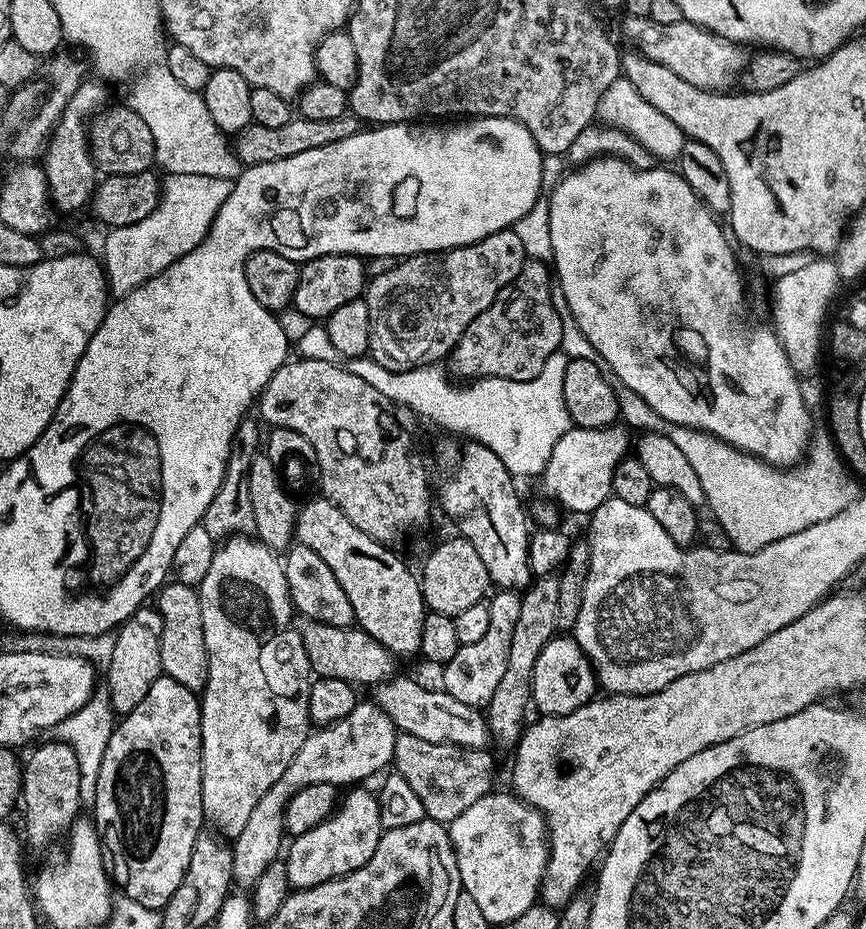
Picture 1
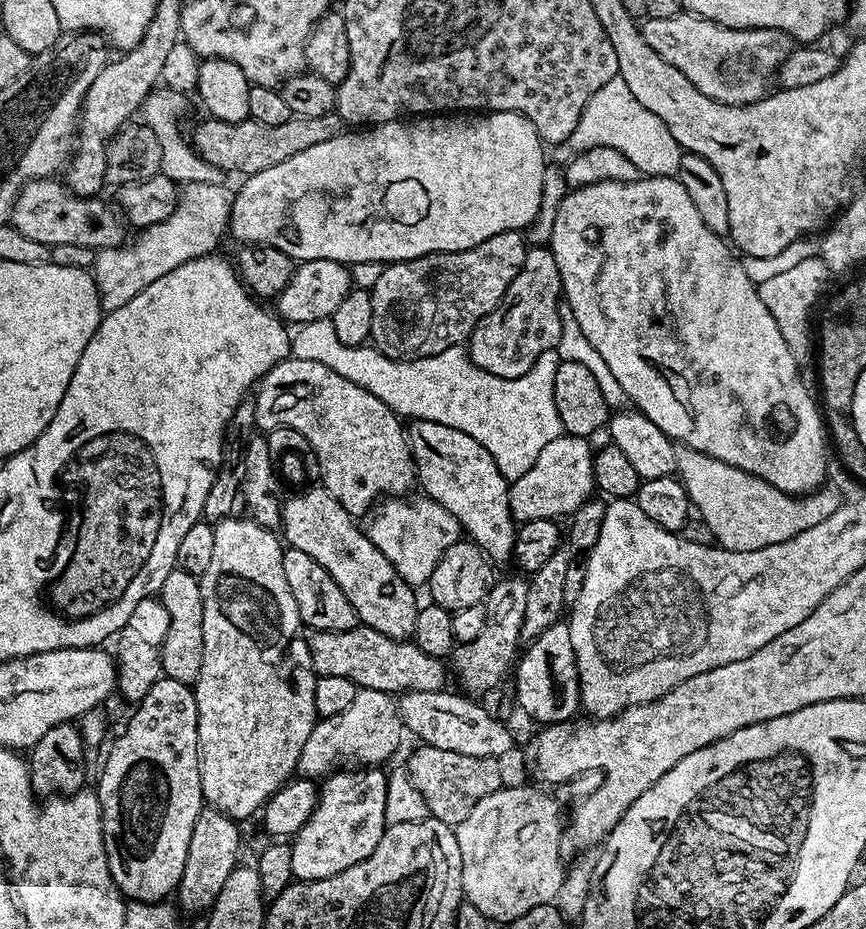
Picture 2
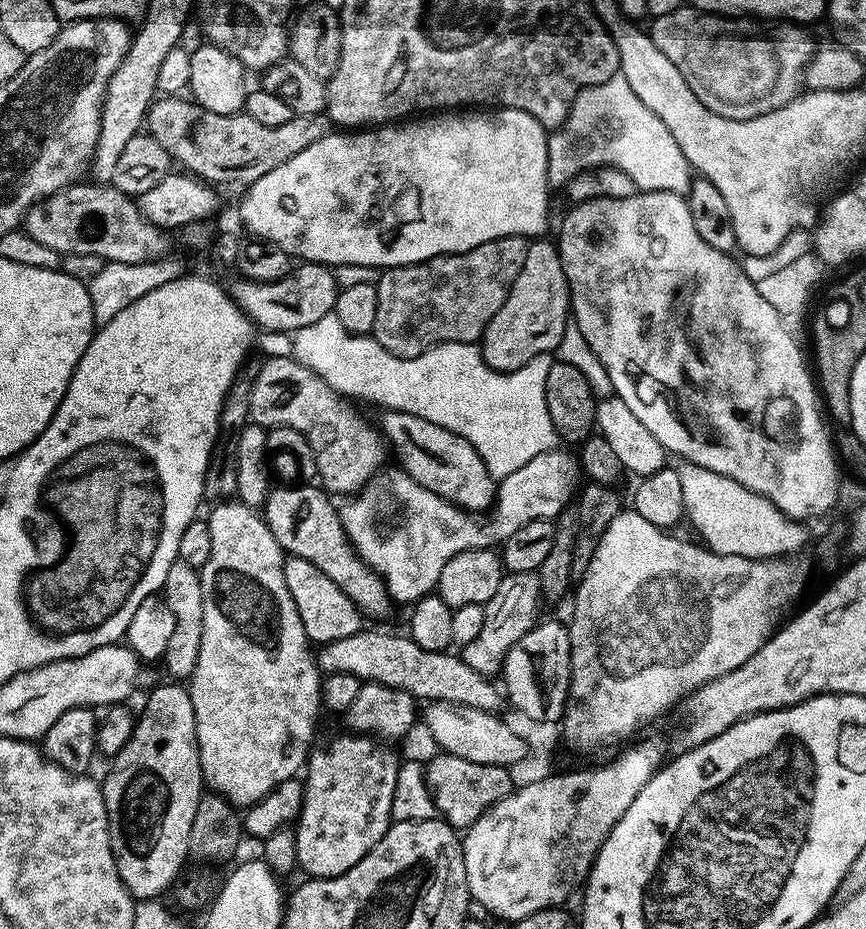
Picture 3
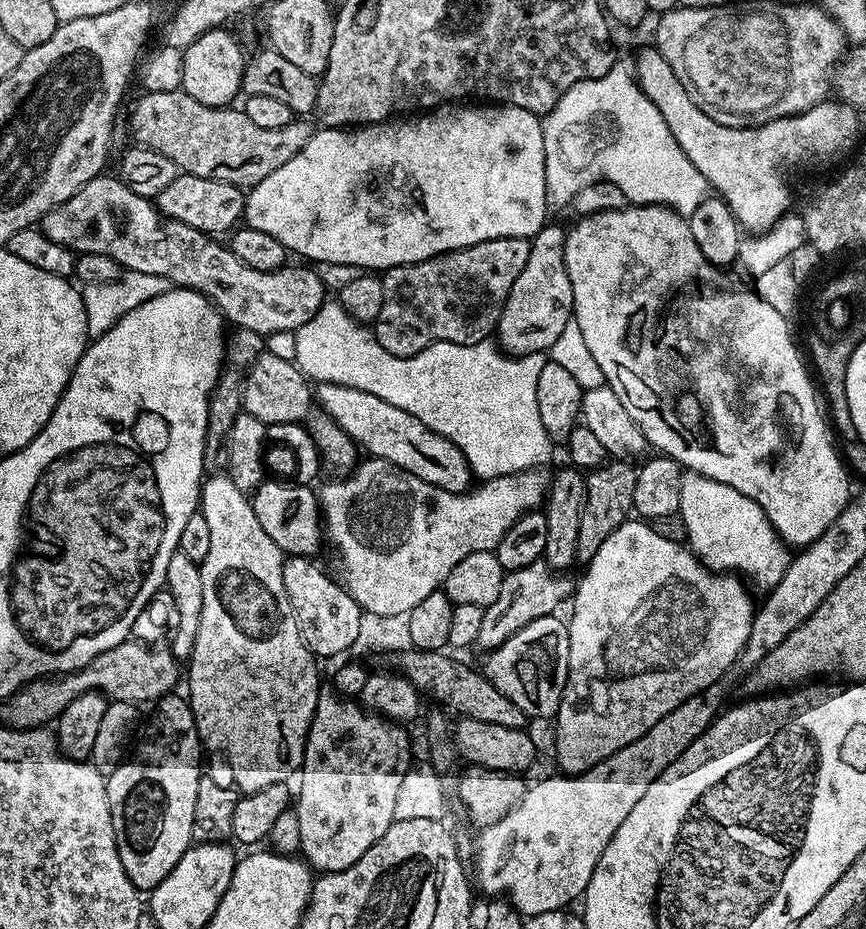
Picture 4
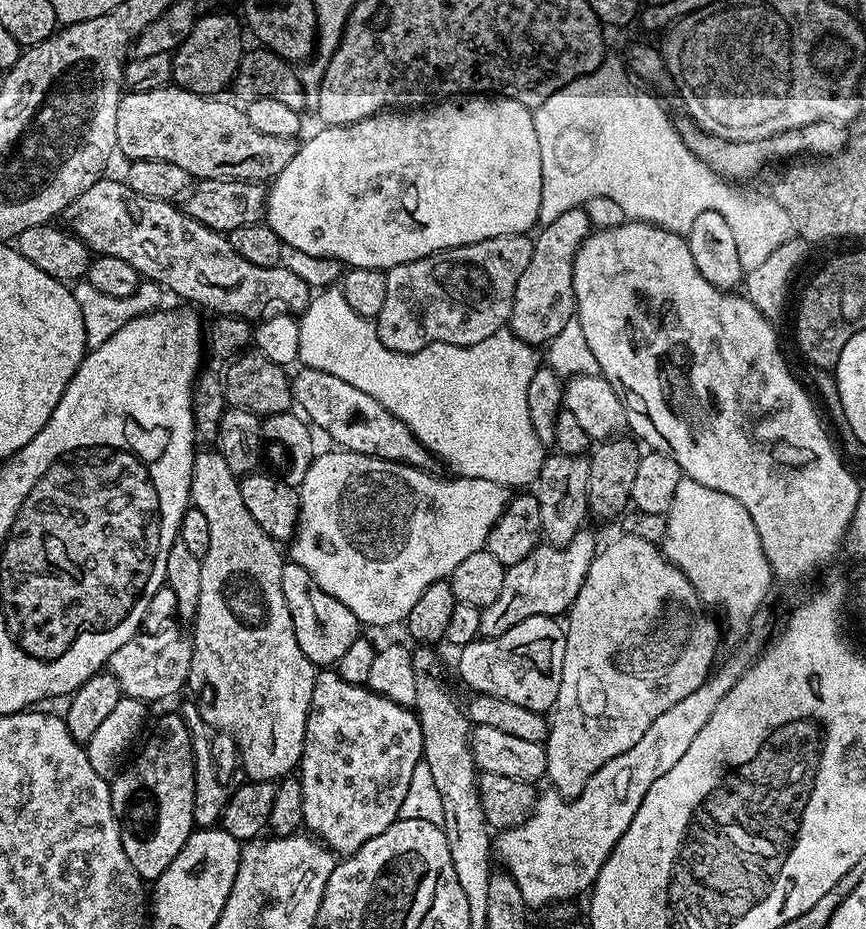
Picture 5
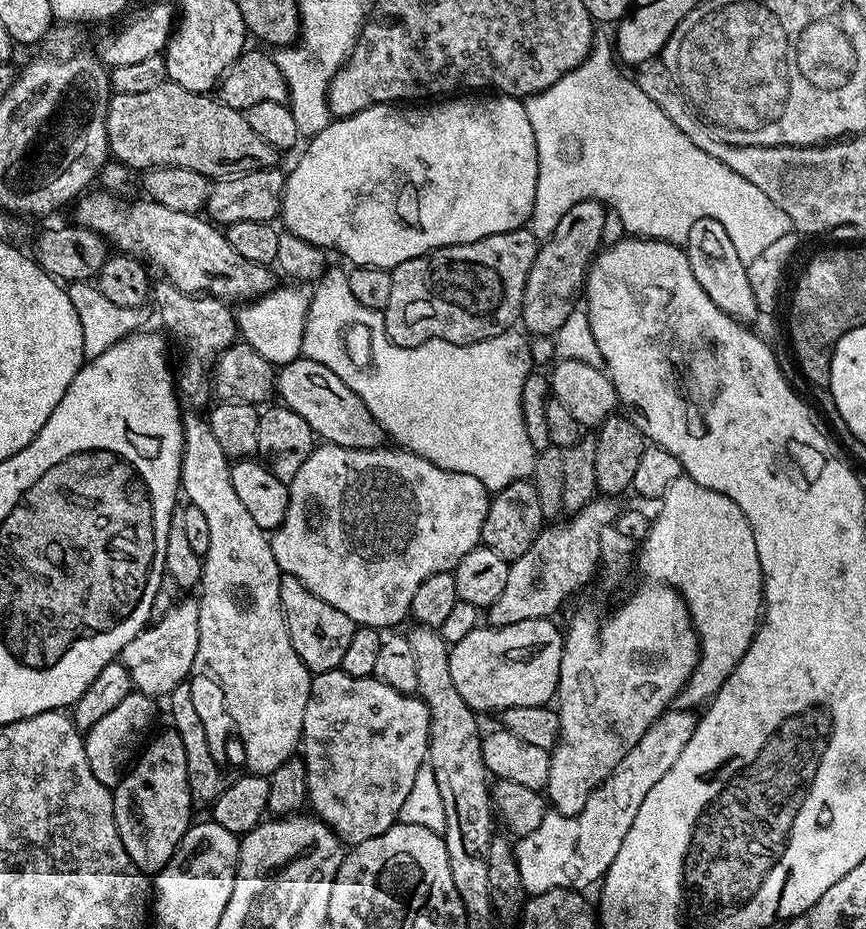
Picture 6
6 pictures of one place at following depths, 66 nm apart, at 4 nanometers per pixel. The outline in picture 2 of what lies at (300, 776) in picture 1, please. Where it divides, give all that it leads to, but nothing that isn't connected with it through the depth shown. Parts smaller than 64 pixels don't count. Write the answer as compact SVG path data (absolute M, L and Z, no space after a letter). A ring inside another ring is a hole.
M357 688L354 702L342 714L317 719L302 754L298 754L296 772L304 778L324 778L349 766L384 766L400 748L406 729L400 717L400 705L391 692Z

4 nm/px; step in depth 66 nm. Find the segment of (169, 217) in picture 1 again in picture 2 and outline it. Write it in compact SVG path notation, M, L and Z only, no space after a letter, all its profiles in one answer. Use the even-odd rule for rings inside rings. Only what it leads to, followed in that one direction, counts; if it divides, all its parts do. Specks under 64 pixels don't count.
M190 182L179 189L174 206L174 214L166 218L166 222L158 222L158 226L141 228L135 233L136 237L129 239L118 248L102 248L96 253L96 260L91 266L91 274L94 282L98 286L98 298L100 307L105 313L119 310L126 306L130 298L142 294L150 282L158 282L165 274L170 274L170 270L178 270L186 262L194 258L213 255L220 244L220 239L226 236L232 222L232 197L233 193L228 192L227 183L221 182Z

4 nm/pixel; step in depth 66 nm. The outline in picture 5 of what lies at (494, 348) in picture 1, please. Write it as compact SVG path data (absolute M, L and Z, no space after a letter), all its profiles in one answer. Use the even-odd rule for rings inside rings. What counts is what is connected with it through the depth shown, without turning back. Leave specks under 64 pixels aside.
M579 207L567 210L566 214L559 215L554 222L543 225L535 233L530 262L526 270L522 270L522 278L518 278L518 287L514 290L510 321L510 331L522 338L522 342L547 346L552 340L559 340L567 333L564 331L568 323L573 323L576 314L574 258L593 228L585 209Z

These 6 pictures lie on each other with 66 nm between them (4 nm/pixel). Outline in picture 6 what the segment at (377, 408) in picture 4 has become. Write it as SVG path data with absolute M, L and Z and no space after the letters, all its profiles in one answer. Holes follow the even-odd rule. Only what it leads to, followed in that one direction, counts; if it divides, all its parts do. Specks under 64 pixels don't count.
M297 358L283 365L276 372L274 392L278 400L280 396L283 407L294 410L298 418L306 418L310 430L321 441L343 448L379 448L385 443L385 432L366 408L366 402L362 402L334 370L326 370L326 366L318 362Z

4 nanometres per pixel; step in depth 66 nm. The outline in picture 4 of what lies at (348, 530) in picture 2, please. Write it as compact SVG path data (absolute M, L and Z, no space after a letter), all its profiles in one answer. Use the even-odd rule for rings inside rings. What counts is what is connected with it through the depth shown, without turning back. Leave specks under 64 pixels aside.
M272 478L265 479L250 496L254 518L262 525L262 530L270 534L274 546L292 558L312 558L322 544L322 517L317 493L311 487L295 482L279 484Z

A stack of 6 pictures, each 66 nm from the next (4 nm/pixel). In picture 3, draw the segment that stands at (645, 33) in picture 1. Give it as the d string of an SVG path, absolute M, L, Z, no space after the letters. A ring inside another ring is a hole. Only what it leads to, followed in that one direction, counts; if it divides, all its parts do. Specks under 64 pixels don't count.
M682 6L678 10L674 10L674 14L657 16L651 23L650 35L654 46L658 46L658 50L662 50L662 54L666 54L666 58L670 58L670 62L674 62L674 66L678 66L678 70L682 70L682 78L686 78L690 90L694 90L698 102L702 102L702 106L714 110L714 114L722 114L722 118L734 118L735 120L749 120L750 118L758 118L762 114L770 114L772 107L786 106L786 102L790 102L796 96L800 95L802 89L805 87L804 71L808 63L812 61L812 53L818 48L817 42L812 41L812 36L808 33L811 31L807 27L798 24L789 22L787 26L780 26L780 20L733 18L730 16L721 16L715 12L702 12L691 6Z

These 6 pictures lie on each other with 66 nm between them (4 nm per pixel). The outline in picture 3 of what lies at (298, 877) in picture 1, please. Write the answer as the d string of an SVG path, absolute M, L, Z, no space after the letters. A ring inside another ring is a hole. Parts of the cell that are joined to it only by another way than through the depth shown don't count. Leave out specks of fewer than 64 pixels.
M347 734L348 736L336 736L333 740L328 740L325 744L317 743L315 747L309 751L306 761L306 773L308 777L303 777L304 801L300 807L300 814L294 824L296 833L296 845L298 846L297 865L301 869L308 871L307 875L312 878L330 878L338 874L346 874L346 870L350 870L350 866L354 866L354 862L362 862L362 858L366 858L366 854L373 848L382 838L382 834L386 834L389 824L393 823L392 819L392 803L394 802L394 782L398 782L398 770L402 763L401 757L396 757L391 752L387 743L381 742L376 738L369 738L363 734Z

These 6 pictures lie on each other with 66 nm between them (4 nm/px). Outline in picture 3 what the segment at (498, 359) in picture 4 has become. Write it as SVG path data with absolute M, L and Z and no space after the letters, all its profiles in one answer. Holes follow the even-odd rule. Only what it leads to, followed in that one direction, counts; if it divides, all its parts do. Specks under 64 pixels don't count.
M333 314L318 318L318 322L302 326L302 330L294 333L292 356L302 366L314 370L318 378L322 378L346 398L356 402L369 400L372 404L381 404L381 409L418 414L418 418L426 418L426 422L446 426L446 430L466 438L466 442L470 442L470 446L478 450L478 454L486 462L486 470L490 470L494 477L503 478L514 474L514 470L526 466L530 458L538 458L538 454L557 447L558 437L554 424L550 422L550 412L546 410L546 374L550 372L550 366L554 362L549 354L538 354L538 358L530 358L526 366L513 372L493 370L485 362L484 355L475 343L437 344L422 355L407 360L387 352L371 335L350 334Z

